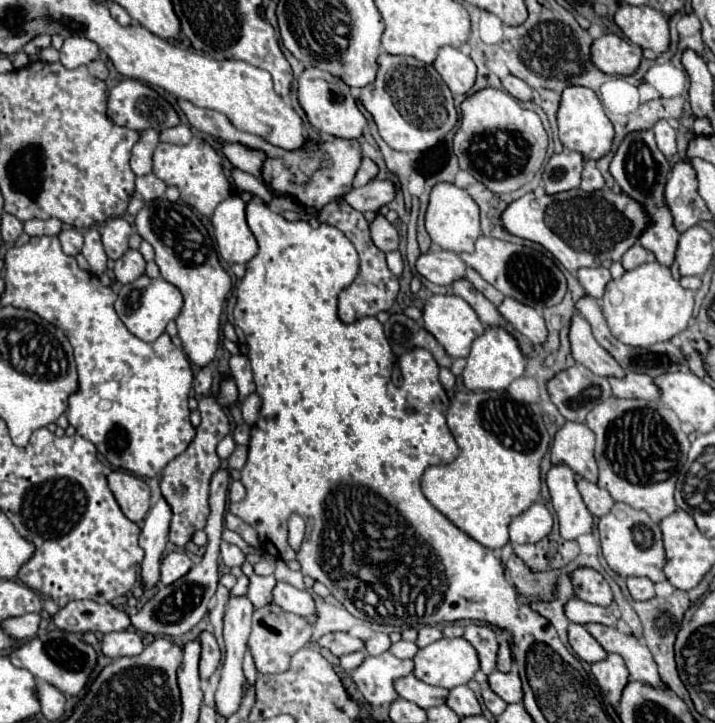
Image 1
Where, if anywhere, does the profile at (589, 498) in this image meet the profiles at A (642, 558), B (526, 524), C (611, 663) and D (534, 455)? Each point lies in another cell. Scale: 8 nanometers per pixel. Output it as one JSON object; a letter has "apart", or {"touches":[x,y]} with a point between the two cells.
{"A":{"touches":[607,513]},"B":"apart","C":"apart","D":"apart"}

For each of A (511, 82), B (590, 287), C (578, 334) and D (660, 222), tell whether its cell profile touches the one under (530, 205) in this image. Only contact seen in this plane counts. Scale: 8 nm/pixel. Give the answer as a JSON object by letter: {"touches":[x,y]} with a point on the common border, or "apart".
{"A":"apart","B":{"touches":[593,266]},"C":"apart","D":{"touches":[642,211]}}

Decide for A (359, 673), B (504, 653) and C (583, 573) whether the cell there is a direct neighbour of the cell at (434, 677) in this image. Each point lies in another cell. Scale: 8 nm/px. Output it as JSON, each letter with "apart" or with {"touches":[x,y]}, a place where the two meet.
{"A":{"touches":[413,666]},"B":"apart","C":"apart"}

